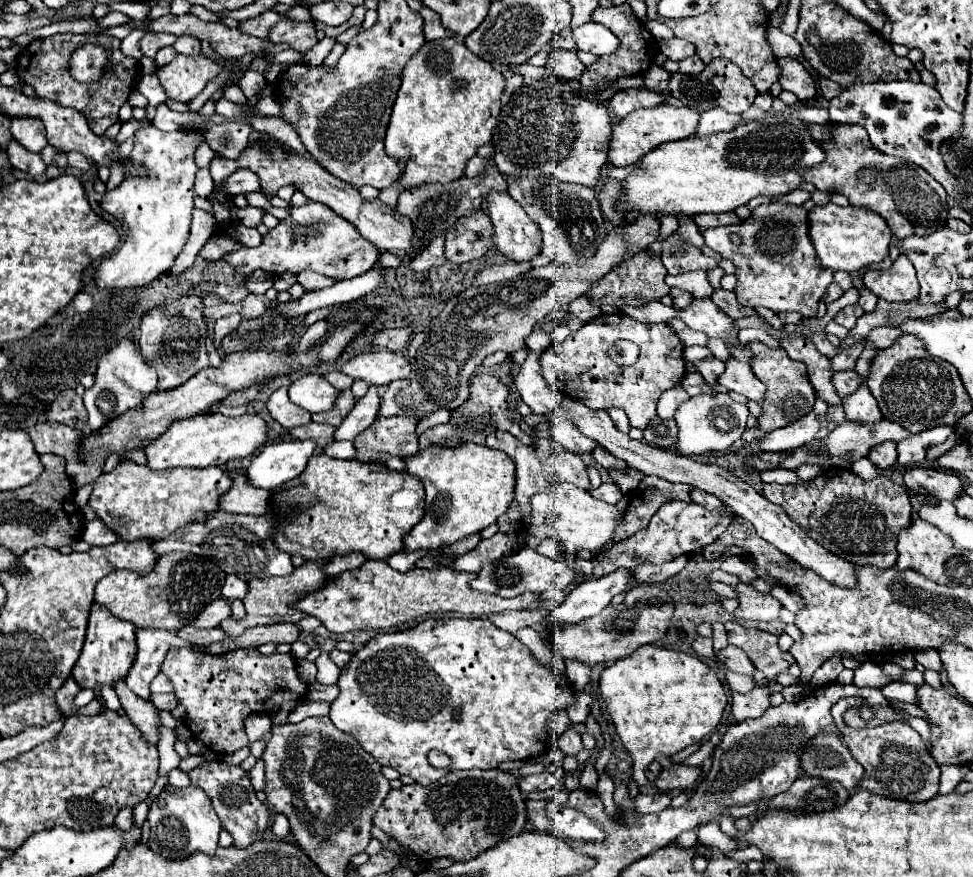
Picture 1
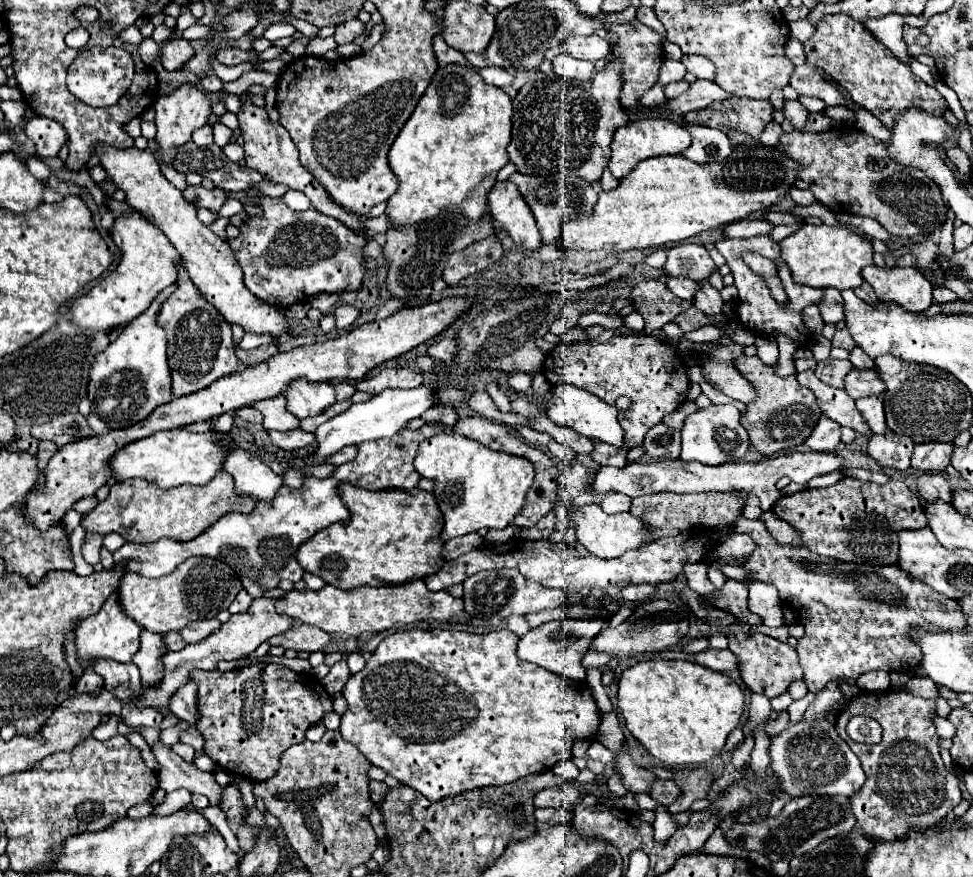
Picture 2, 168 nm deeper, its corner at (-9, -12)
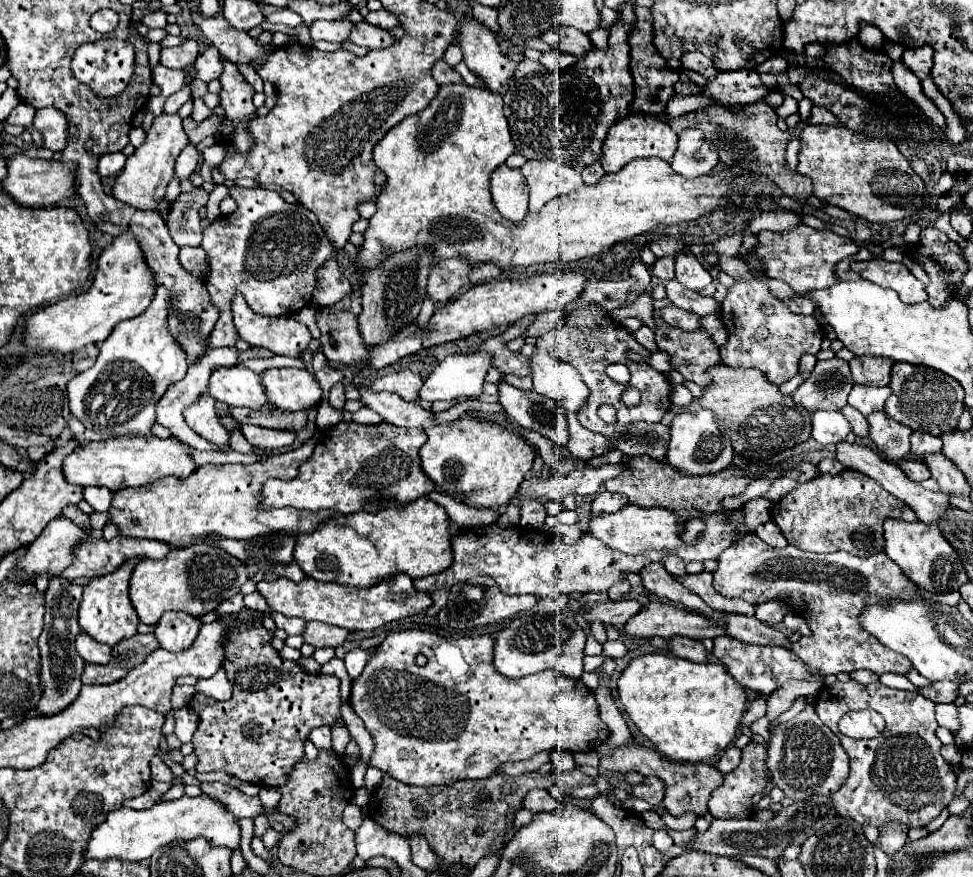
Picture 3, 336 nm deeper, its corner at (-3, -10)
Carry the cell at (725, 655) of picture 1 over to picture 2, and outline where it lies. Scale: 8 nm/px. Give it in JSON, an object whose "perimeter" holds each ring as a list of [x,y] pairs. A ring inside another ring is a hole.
{"perimeter":[[[707,648],[705,652],[695,654],[695,662],[717,670],[717,672],[735,672],[737,670],[737,658],[731,650],[715,650],[715,648]]]}

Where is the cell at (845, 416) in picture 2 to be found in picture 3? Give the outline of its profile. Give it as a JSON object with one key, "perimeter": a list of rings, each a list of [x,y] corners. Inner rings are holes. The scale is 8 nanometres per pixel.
{"perimeter":[[[847,404],[847,406],[845,406],[843,410],[839,410],[839,412],[851,422],[855,436],[859,436],[859,438],[865,438],[865,436],[867,436],[867,432],[869,432],[869,422],[867,422],[865,416],[861,416],[861,412],[857,412],[857,408],[853,408],[853,406]]]}

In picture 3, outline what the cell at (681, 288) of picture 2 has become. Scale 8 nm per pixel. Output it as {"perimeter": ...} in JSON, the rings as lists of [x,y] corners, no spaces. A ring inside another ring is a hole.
{"perimeter":[[[659,258],[653,266],[653,274],[659,280],[675,280],[675,260],[673,258]]]}

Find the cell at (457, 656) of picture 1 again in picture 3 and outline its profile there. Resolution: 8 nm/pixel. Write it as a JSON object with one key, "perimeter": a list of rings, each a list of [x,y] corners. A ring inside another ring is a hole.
{"perimeter":[[[401,630],[401,632],[391,632],[387,634],[387,638],[377,646],[377,650],[373,652],[373,656],[369,658],[369,664],[365,666],[365,670],[361,672],[359,678],[353,680],[351,686],[351,698],[349,704],[353,708],[353,712],[365,722],[365,728],[369,730],[373,742],[375,742],[375,750],[369,758],[369,766],[379,768],[383,774],[393,776],[395,780],[403,782],[403,784],[413,784],[413,786],[451,786],[457,780],[469,780],[469,778],[491,778],[499,772],[499,768],[505,762],[519,762],[519,760],[529,760],[531,756],[535,756],[537,752],[543,750],[571,750],[571,752],[591,752],[595,748],[599,748],[607,736],[609,730],[607,726],[601,722],[599,718],[599,706],[595,702],[593,692],[575,678],[567,678],[559,672],[553,670],[545,670],[539,674],[529,674],[523,678],[507,678],[503,674],[499,674],[493,666],[493,636],[483,634],[483,636],[467,636],[457,640],[449,640],[449,638],[441,638],[435,632],[423,632],[423,630]],[[423,654],[427,658],[425,666],[417,666],[415,664],[415,656]]]}

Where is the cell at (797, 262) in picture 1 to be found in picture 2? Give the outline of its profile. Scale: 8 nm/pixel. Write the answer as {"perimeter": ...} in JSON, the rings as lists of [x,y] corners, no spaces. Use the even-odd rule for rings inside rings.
{"perimeter":[[[769,234],[765,236],[753,236],[753,238],[747,238],[747,240],[733,240],[733,238],[725,238],[725,240],[719,240],[715,244],[715,248],[719,250],[719,254],[725,256],[727,260],[727,266],[731,268],[731,274],[735,278],[735,288],[739,292],[737,296],[737,318],[739,322],[745,326],[745,328],[751,328],[755,332],[763,332],[763,334],[785,334],[787,338],[791,338],[795,342],[797,348],[805,346],[807,344],[807,326],[801,318],[801,312],[805,306],[809,304],[817,304],[819,298],[821,298],[821,290],[819,288],[811,288],[811,286],[803,286],[803,284],[795,284],[793,278],[791,278],[791,272],[787,270],[787,266],[777,266],[777,276],[783,284],[783,290],[787,294],[787,302],[785,304],[779,304],[769,288],[767,288],[767,282],[763,280],[763,276],[755,274],[745,262],[743,262],[743,252],[753,252],[753,254],[759,254],[775,264],[781,262],[781,256],[779,256],[779,244],[773,242],[769,238]]]}

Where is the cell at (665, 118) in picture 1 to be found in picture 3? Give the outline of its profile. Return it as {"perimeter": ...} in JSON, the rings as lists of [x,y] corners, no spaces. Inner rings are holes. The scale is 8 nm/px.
{"perimeter":[[[631,114],[617,120],[609,128],[605,144],[603,144],[601,164],[605,172],[619,172],[629,160],[635,160],[635,158],[657,156],[665,162],[671,162],[675,148],[677,148],[677,134],[671,130],[671,126],[663,118],[657,118],[651,114]]]}

